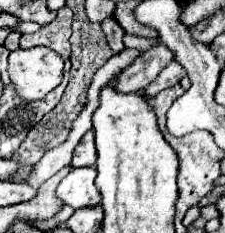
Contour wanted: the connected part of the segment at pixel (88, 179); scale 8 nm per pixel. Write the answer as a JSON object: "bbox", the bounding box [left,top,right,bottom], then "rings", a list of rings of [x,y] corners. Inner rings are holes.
{"bbox":[56,167,102,209],"rings":[[[80,167],[72,169],[62,183],[56,189],[56,195],[70,205],[72,209],[82,209],[82,207],[96,207],[100,205],[102,197],[98,187],[94,185],[96,179],[96,169],[94,167]]]}

